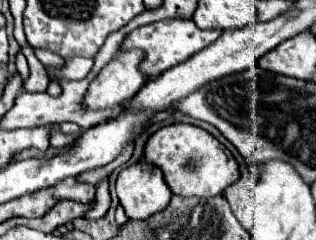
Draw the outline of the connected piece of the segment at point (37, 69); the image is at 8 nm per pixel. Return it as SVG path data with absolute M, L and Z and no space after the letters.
M30 45L22 47L22 53L28 59L28 67L30 67L30 77L24 81L24 89L26 91L46 91L46 87L50 83L50 79L46 75L46 67L36 59Z

